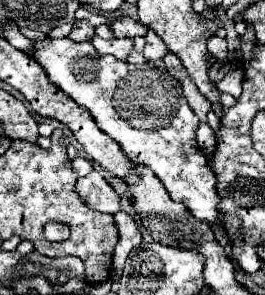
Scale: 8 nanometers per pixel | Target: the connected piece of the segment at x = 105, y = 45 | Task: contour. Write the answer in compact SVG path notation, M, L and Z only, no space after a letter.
M93 36L93 46L97 48L97 52L99 54L111 54L111 56L115 56L115 58L119 58L119 60L125 60L129 54L131 54L131 50L133 50L133 40L131 38L113 38L113 40L103 40L103 38L99 38L99 36Z

